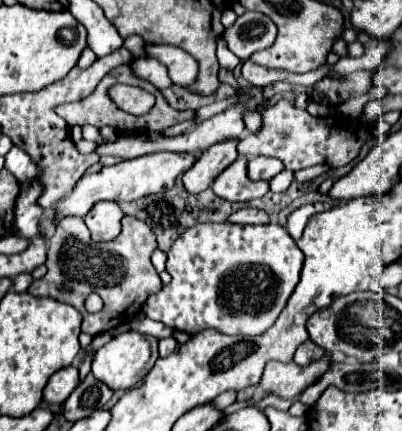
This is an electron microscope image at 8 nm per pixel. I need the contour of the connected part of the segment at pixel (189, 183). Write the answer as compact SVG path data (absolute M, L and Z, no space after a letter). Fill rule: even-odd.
M223 141L199 153L199 161L195 161L195 165L183 173L183 185L187 193L197 195L211 187L215 177L237 159L235 145L237 141Z

